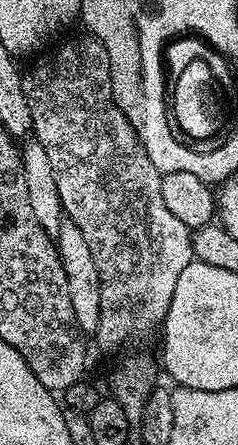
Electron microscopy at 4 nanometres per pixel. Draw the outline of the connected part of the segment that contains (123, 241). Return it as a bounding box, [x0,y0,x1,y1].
[22,37,193,347]

